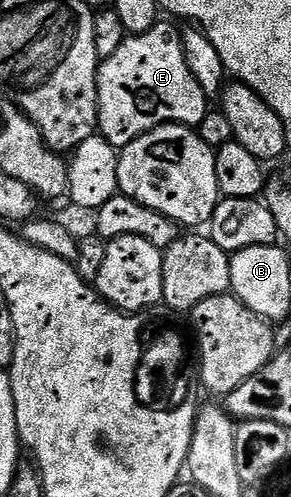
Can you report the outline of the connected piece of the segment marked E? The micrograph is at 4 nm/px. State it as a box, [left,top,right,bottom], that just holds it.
[97,21,211,148]

